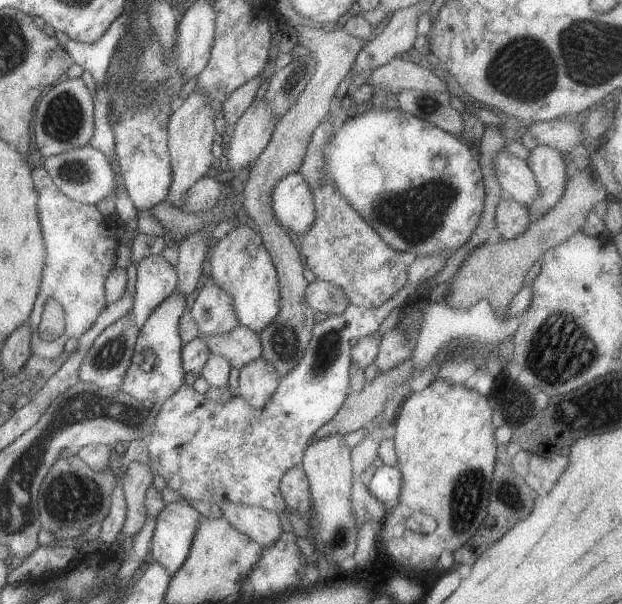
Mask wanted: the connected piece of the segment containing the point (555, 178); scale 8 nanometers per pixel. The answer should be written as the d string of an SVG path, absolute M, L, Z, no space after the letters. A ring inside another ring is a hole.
M537 145L530 151L530 157L526 162L536 178L540 196L536 196L536 202L526 206L525 209L528 210L528 214L538 214L539 218L542 218L544 214L556 208L556 204L564 194L568 178L566 155L556 148Z

